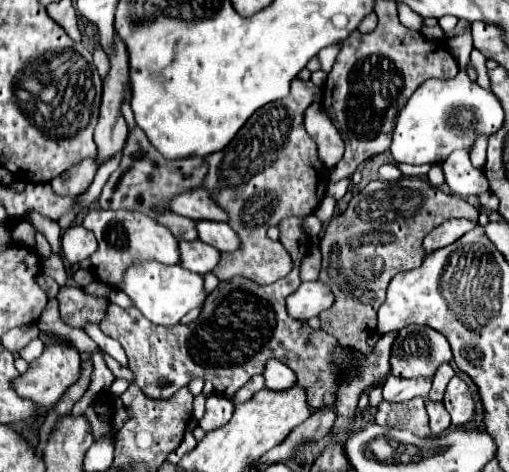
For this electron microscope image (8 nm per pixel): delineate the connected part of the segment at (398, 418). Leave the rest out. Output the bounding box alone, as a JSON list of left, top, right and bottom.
[375,398,431,438]

